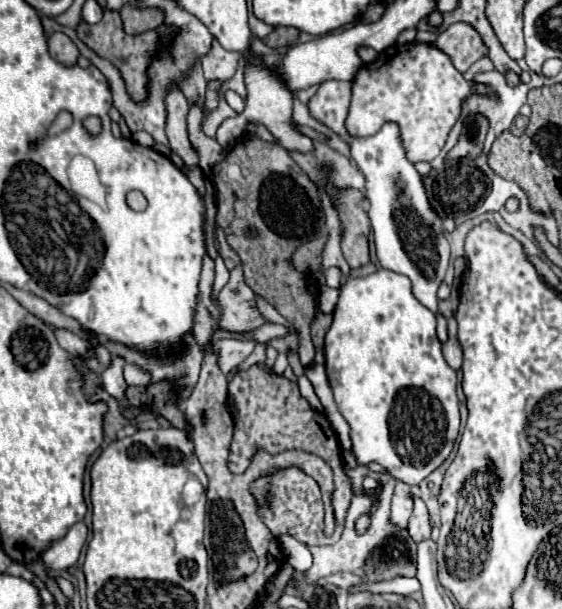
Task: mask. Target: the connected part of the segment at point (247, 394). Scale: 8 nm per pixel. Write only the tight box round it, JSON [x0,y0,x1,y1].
[229,365,353,527]

